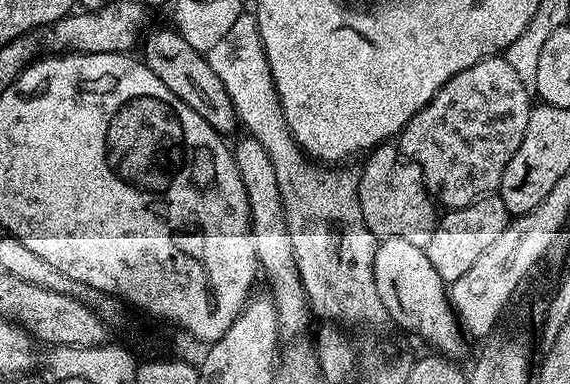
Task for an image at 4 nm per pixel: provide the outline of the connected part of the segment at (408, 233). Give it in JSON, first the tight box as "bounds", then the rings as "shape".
{"bounds":[358,143,436,246],"shape":[[[383,143],[369,150],[366,166],[360,169],[358,198],[362,222],[378,239],[404,239],[407,243],[425,246],[432,239],[436,224],[435,202],[432,200],[422,172],[405,160],[394,143]]]}

